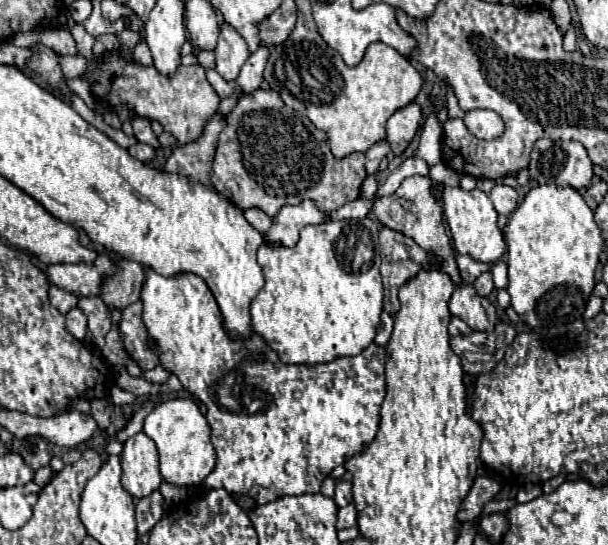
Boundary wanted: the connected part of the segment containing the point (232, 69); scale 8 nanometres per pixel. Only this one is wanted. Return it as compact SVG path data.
M223 24L219 32L219 42L215 46L215 70L223 76L223 80L233 82L239 76L241 66L249 58L249 50L245 40L227 24Z

